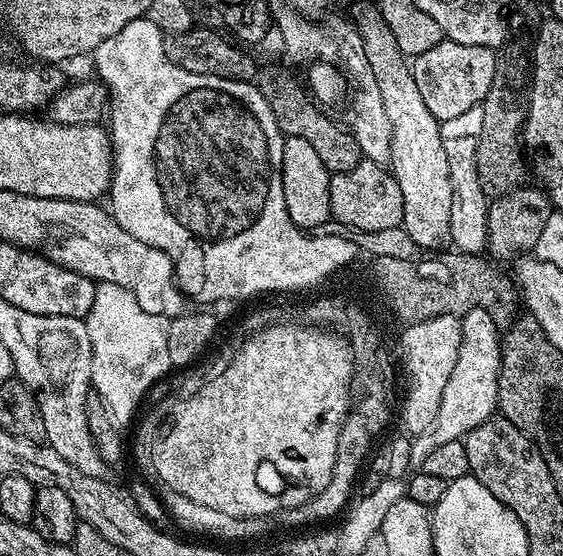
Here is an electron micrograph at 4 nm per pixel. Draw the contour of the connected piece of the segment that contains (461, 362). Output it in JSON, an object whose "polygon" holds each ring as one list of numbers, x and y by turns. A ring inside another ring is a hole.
{"polygon":[[470,310,461,315,462,339,456,356,456,368,444,384,436,420,422,434,413,435,411,467,421,467,422,461,440,444,462,440,480,424,495,417,498,408,498,372,502,363,500,327,487,310]]}

